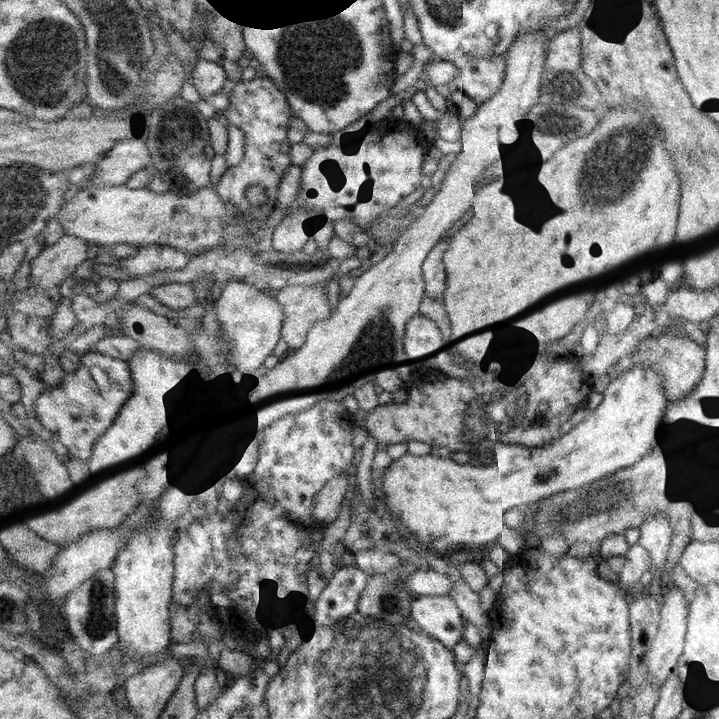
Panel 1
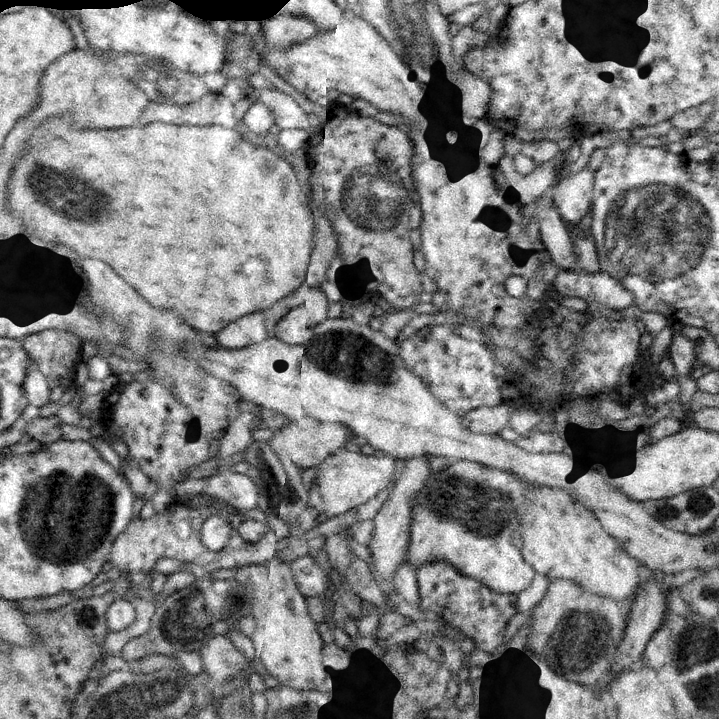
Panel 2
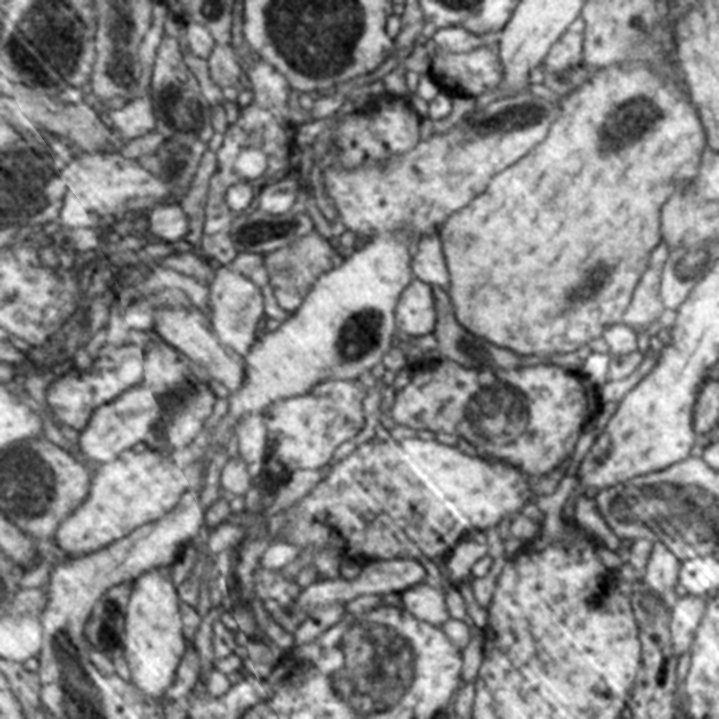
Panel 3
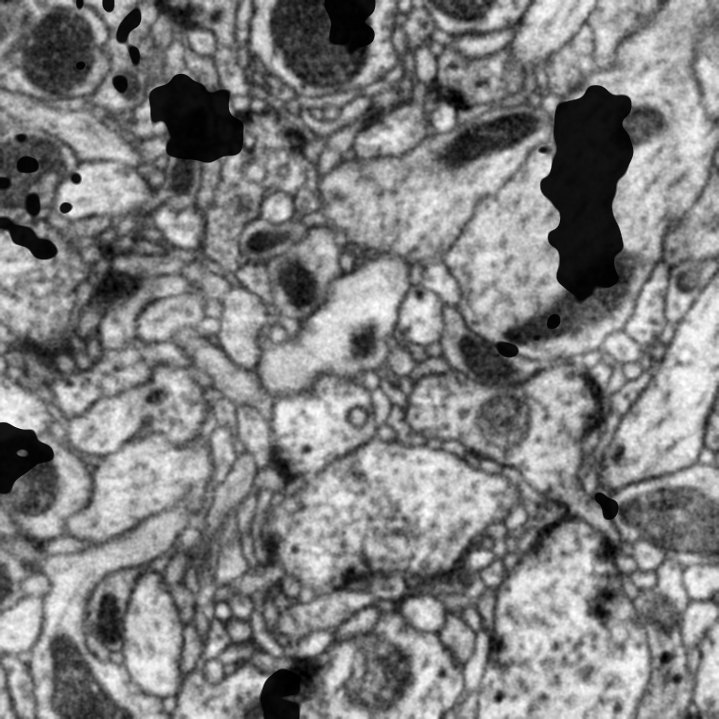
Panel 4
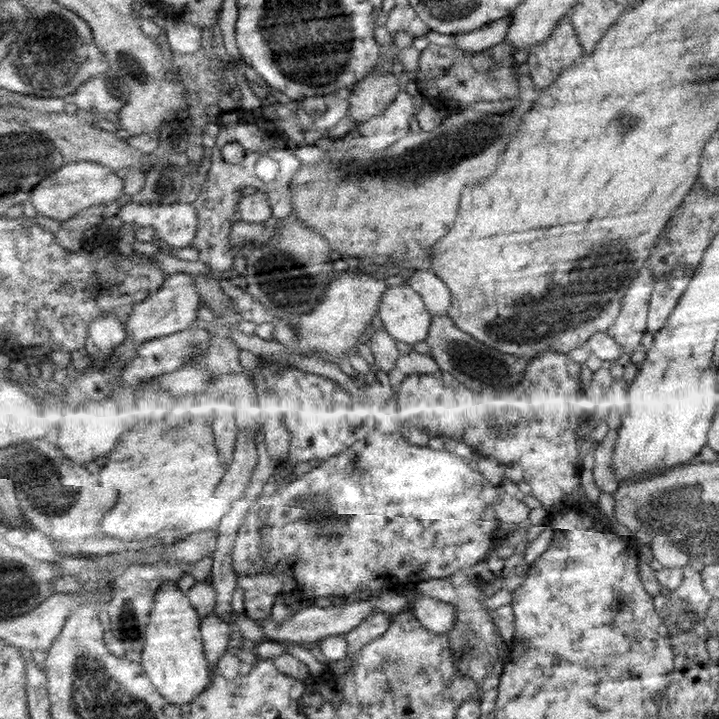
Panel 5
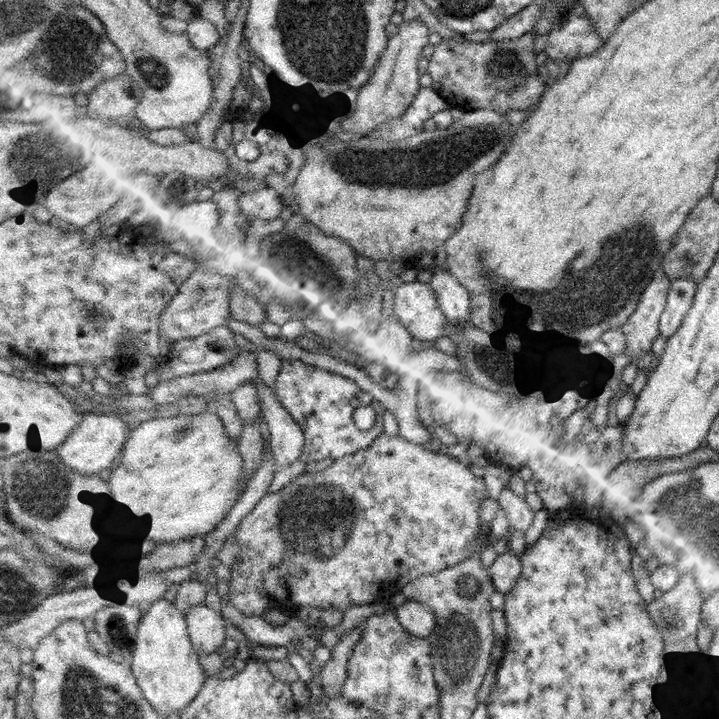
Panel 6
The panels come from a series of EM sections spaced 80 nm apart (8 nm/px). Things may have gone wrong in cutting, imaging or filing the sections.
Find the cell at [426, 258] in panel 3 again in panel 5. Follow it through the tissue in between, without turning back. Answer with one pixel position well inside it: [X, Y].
[436, 291]

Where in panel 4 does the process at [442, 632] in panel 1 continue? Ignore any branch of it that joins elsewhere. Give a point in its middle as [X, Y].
[426, 612]

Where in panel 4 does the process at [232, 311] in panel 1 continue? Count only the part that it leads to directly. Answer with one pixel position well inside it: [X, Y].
[244, 315]

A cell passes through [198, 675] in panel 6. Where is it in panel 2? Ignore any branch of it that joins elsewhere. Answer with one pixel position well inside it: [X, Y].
[695, 456]

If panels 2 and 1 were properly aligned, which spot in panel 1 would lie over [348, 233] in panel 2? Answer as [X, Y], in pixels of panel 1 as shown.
[471, 388]

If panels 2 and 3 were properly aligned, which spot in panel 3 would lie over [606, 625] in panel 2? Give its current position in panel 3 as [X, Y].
[24, 508]

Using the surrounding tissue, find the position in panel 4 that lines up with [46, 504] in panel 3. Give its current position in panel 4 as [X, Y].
[42, 496]

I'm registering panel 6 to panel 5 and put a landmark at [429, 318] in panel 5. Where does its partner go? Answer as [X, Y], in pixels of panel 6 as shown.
[442, 315]

